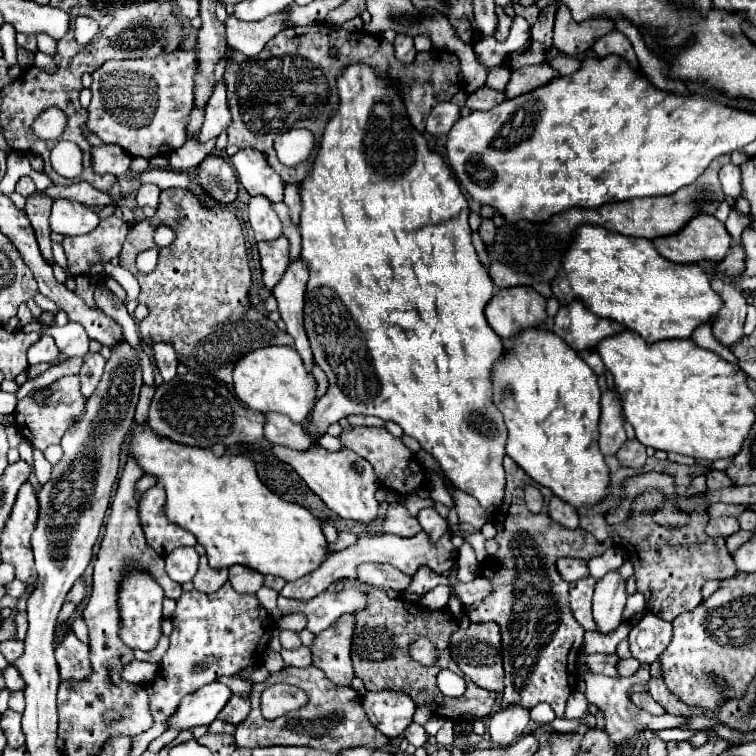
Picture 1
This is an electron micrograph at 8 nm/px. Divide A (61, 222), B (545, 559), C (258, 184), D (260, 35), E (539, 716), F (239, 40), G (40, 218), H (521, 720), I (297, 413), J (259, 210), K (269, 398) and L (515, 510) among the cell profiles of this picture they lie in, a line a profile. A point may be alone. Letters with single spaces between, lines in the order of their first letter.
A
B L
C
D F
E
G
H
I K
J

